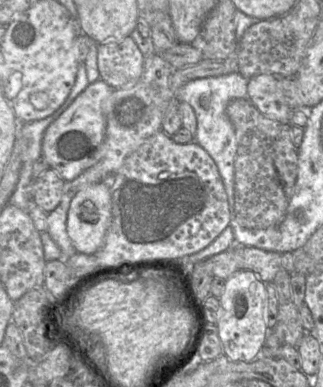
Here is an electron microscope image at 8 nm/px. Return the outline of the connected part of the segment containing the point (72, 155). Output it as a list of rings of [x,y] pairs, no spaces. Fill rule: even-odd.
[[[101,79],[89,83],[69,107],[46,129],[42,140],[42,157],[64,181],[74,180],[99,160],[99,149],[103,143],[106,129],[103,103],[112,90],[113,88]]]

